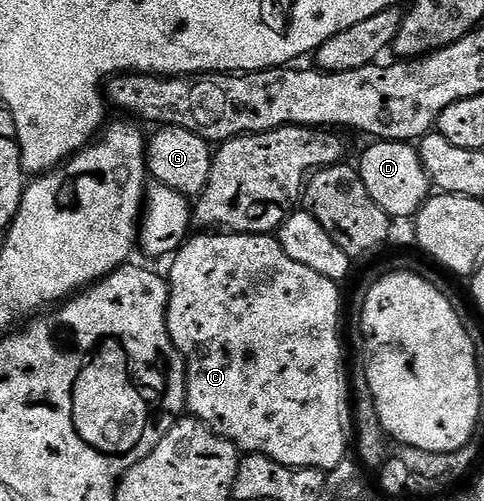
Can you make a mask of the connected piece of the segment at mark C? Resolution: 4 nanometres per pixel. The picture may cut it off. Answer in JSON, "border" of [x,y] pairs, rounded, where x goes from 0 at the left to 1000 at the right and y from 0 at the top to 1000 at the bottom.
{"border":[[[512,463],[411,469],[419,471],[397,469],[386,485],[368,503],[360,505],[357,517],[351,521],[351,525],[355,523],[353,551],[349,549],[353,593],[349,595],[349,611],[345,613],[345,657],[353,669],[357,691],[366,691],[366,699],[378,709],[378,721],[386,725],[384,820],[401,830],[405,838],[424,842],[424,850],[432,850],[448,868],[463,870],[473,884],[494,896],[496,904],[548,906],[548,914],[564,914],[564,922],[581,922],[581,930],[597,930],[599,934],[653,934],[678,946],[690,944],[690,934],[717,910],[717,886],[721,894],[721,741],[717,743],[715,731],[709,729],[709,671],[700,665],[700,629],[709,623],[709,607],[700,601],[702,569],[690,559],[655,547],[655,539],[638,539],[638,531],[622,531],[622,523],[605,523],[605,515],[597,515],[597,507],[589,507],[589,499],[566,469],[517,471]]]}

